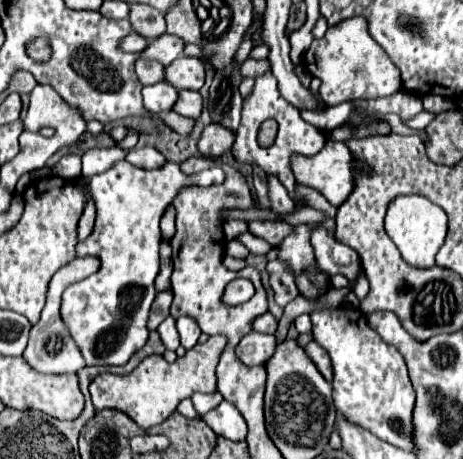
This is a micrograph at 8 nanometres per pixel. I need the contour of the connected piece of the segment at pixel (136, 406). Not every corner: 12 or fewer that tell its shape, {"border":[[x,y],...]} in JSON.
{"border":[[225,336],[169,364],[147,356],[127,376],[103,372],[93,404],[145,430],[195,392],[215,392]]}

